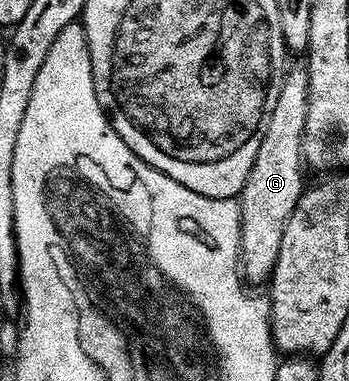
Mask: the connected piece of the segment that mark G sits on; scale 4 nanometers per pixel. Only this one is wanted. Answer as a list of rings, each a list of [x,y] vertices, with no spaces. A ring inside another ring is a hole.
[[[290,66],[285,72],[285,84],[279,89],[279,101],[275,101],[271,121],[267,121],[263,141],[259,141],[259,153],[255,153],[251,173],[247,173],[247,181],[239,196],[241,266],[244,278],[250,284],[257,283],[260,279],[268,280],[272,276],[279,257],[279,245],[283,245],[283,229],[303,190],[301,142],[307,121],[308,100],[308,70],[304,66]]]

